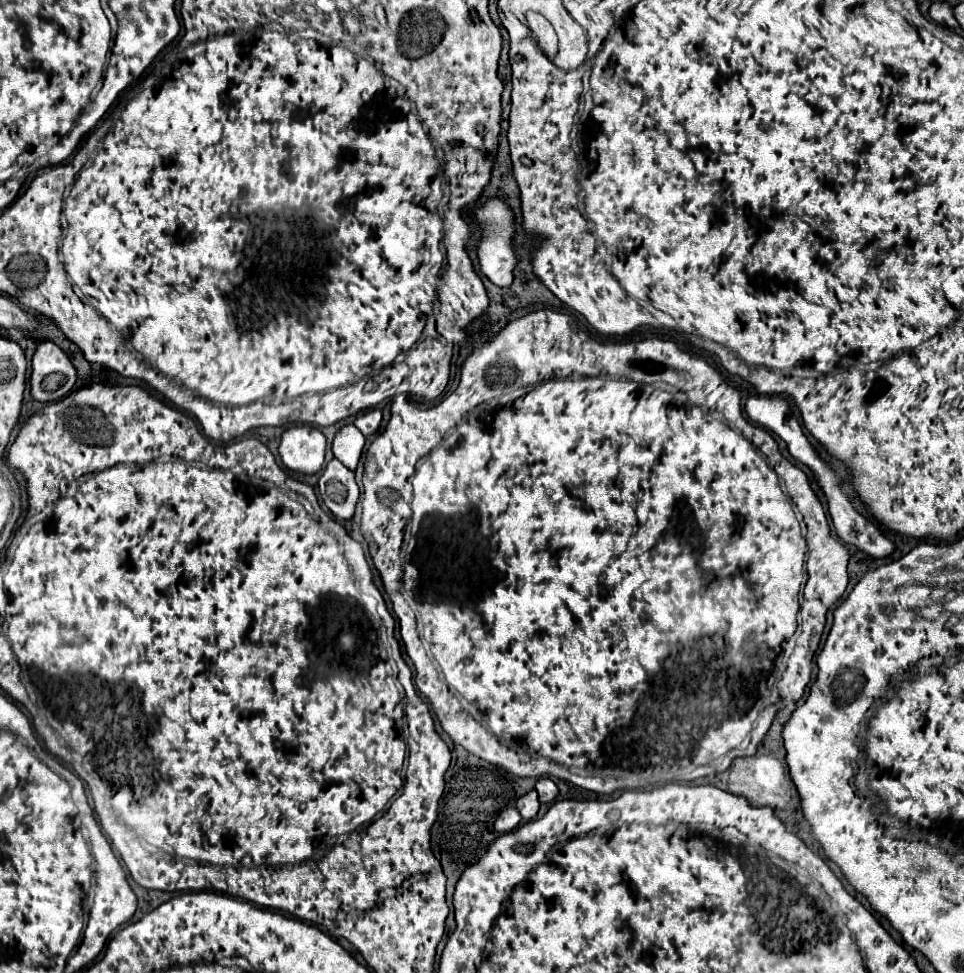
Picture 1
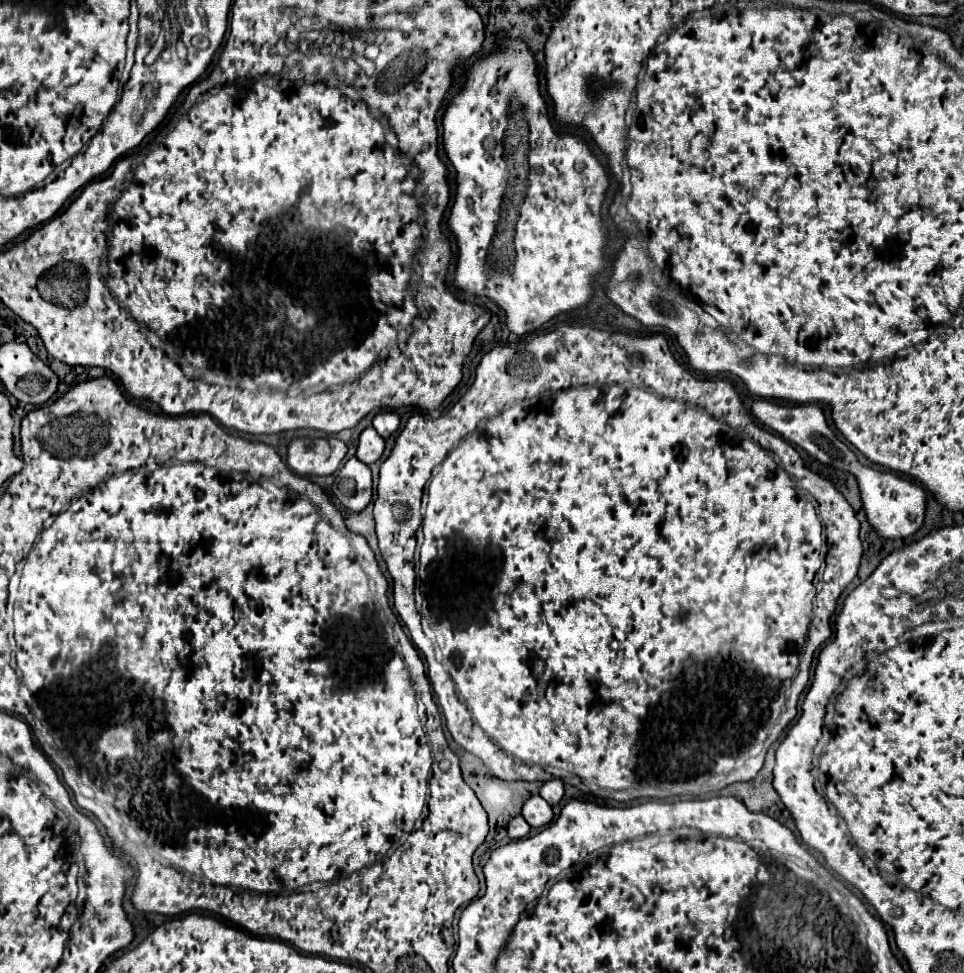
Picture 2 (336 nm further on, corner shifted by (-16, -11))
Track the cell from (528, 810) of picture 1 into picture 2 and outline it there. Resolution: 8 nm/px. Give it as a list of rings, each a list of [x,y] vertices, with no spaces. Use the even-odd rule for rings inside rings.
[[[532,796],[524,806],[522,806],[522,816],[526,818],[526,822],[532,828],[540,828],[546,826],[552,820],[552,808],[548,806],[548,802],[540,796]]]

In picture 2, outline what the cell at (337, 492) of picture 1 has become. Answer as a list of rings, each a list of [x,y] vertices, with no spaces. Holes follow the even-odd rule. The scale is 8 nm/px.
[[[356,456],[346,460],[346,464],[338,470],[334,482],[334,496],[350,510],[360,512],[372,500],[372,476],[370,468],[360,462]]]

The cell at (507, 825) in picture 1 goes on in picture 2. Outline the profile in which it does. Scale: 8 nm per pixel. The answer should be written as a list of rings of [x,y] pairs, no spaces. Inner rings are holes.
[[[516,816],[514,820],[510,820],[510,824],[508,824],[508,836],[510,836],[512,840],[524,838],[528,832],[530,832],[530,826],[528,826],[528,822],[524,820],[524,816]]]

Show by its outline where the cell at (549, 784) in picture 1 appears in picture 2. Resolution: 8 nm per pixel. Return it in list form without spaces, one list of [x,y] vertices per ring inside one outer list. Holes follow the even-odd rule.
[[[550,780],[550,782],[544,782],[544,786],[540,788],[540,796],[550,804],[550,806],[556,806],[560,802],[564,794],[564,784],[562,780]]]

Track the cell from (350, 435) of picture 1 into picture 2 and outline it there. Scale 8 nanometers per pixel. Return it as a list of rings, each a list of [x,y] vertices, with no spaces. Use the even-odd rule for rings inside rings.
[[[370,426],[360,434],[360,442],[358,442],[358,450],[356,456],[364,462],[364,464],[372,464],[376,462],[384,452],[384,438],[380,438],[380,434],[376,434],[376,430]]]

